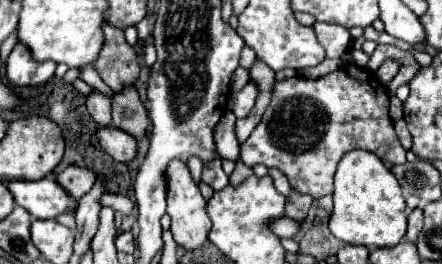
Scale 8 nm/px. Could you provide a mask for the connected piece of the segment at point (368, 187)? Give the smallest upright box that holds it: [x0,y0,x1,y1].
[329,151,407,245]

